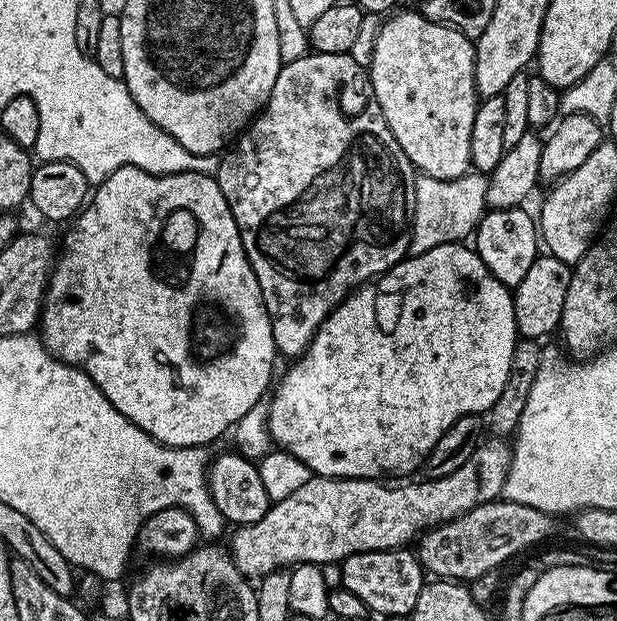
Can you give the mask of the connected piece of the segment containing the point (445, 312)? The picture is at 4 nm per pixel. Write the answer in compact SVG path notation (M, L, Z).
M463 242L442 244L433 246L433 250L425 250L425 254L408 255L407 259L390 268L384 276L364 284L362 288L346 296L321 322L302 356L290 365L284 377L277 380L269 396L268 430L271 439L282 451L293 454L293 458L301 458L301 462L305 462L305 466L309 466L316 477L329 476L332 480L379 480L387 478L383 476L407 476L418 468L420 471L426 465L427 455L433 450L433 446L437 446L441 434L445 434L445 430L449 430L449 426L453 426L457 418L486 413L493 402L501 398L501 390L505 390L505 382L509 379L509 366L513 362L516 339L512 289L506 288L491 276L474 247Z

